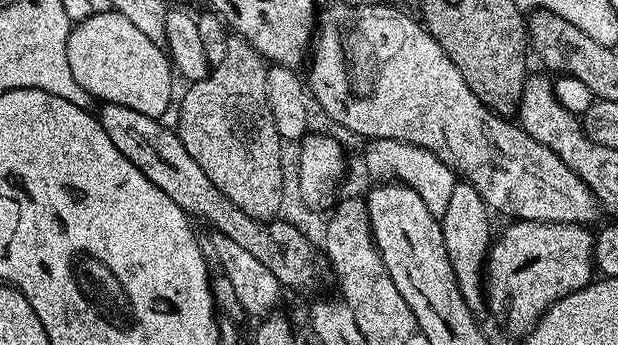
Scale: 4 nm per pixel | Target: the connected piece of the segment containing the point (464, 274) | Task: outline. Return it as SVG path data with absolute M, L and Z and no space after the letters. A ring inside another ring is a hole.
M465 180L456 181L449 204L445 208L445 216L441 220L445 236L445 252L449 252L449 264L453 264L453 272L457 278L461 296L465 304L474 312L482 311L485 306L485 267L487 252L491 249L493 241L491 218L493 219L492 211L488 210L485 200L481 200L481 192L477 192L477 188L473 188Z

